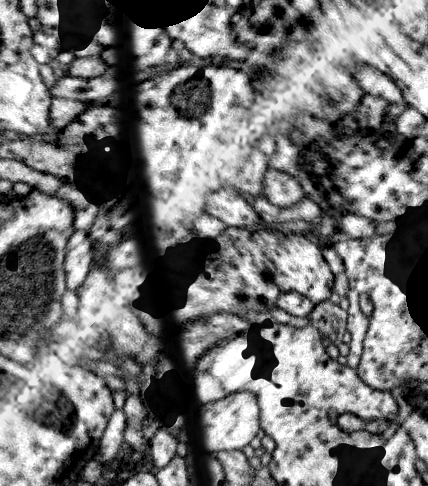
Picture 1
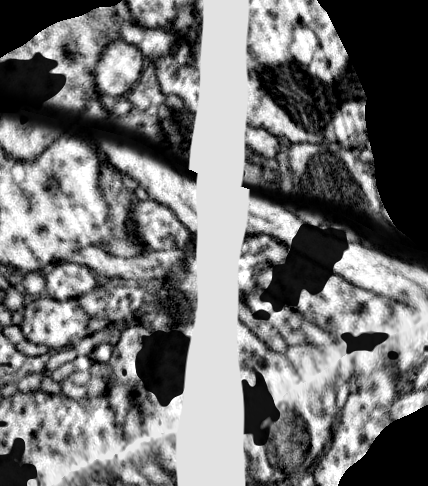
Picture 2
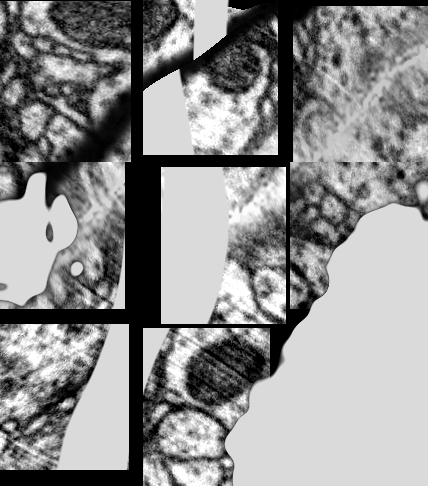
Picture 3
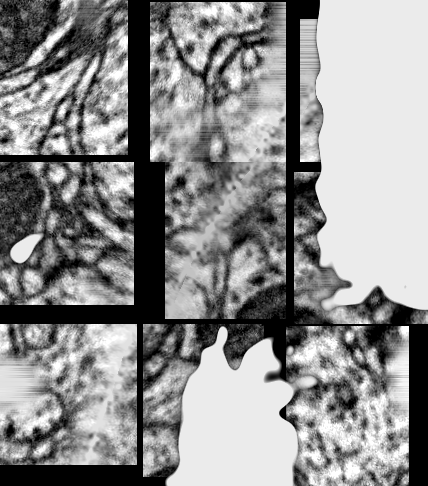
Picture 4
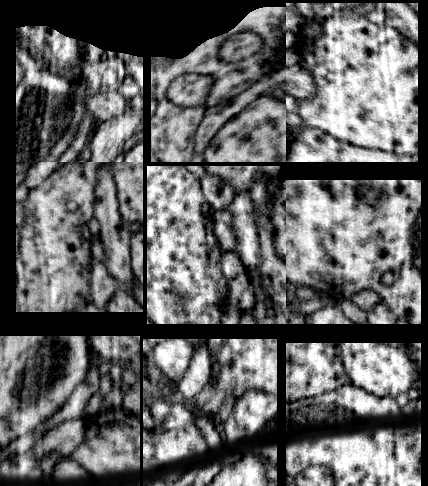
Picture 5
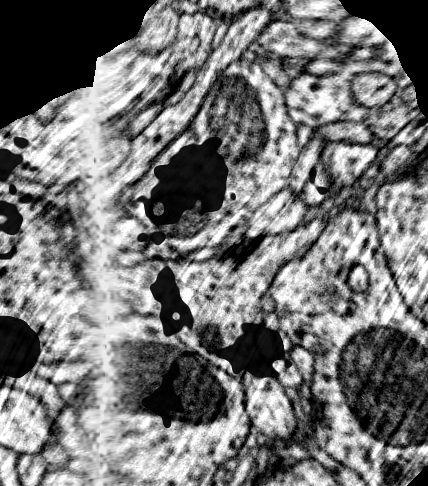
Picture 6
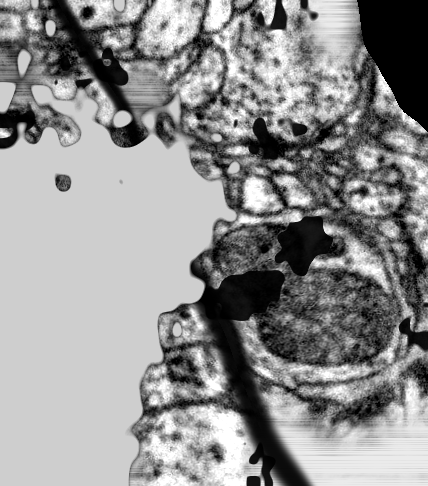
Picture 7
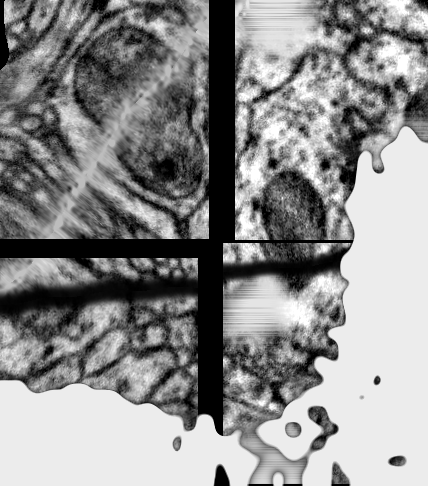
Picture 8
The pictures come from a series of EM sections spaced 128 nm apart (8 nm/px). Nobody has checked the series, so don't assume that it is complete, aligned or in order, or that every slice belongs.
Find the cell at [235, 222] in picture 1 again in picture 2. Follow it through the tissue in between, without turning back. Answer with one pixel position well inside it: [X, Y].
[31, 454]

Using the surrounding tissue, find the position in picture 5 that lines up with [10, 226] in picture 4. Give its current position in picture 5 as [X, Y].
[56, 381]

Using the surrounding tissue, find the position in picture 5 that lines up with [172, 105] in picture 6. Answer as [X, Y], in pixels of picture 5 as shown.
[94, 237]

